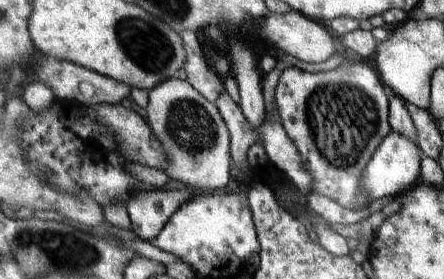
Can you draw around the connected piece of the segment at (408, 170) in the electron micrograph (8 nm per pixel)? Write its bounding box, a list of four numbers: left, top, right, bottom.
[359,131,423,203]

